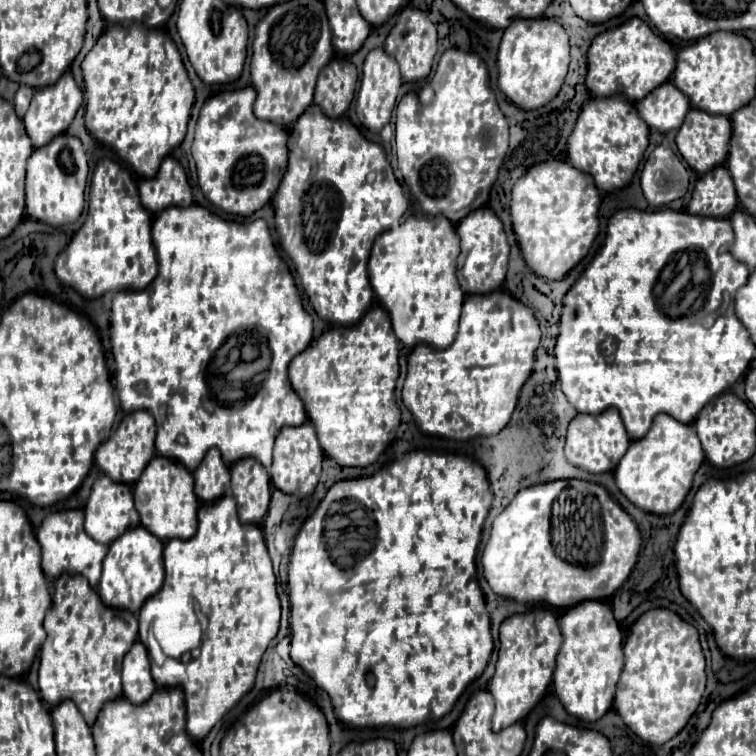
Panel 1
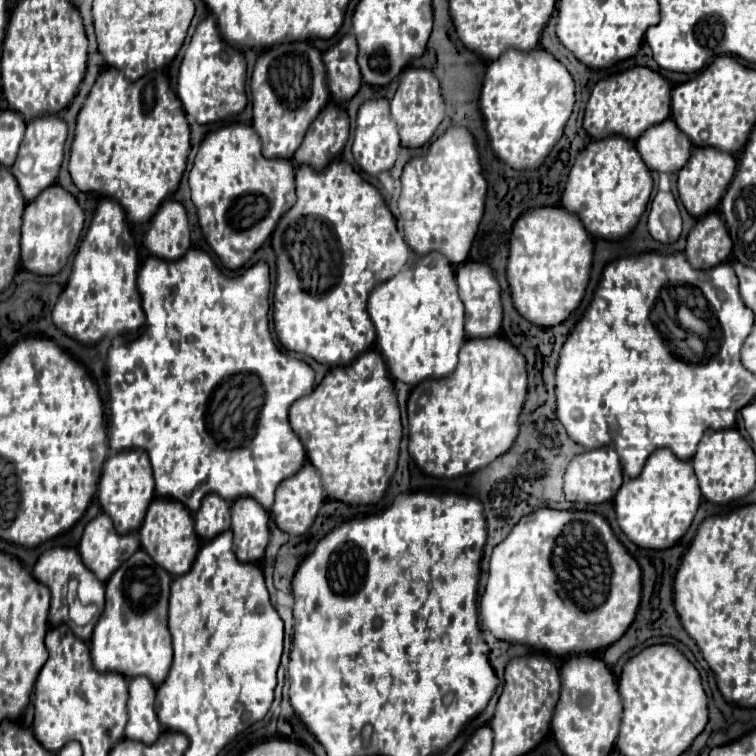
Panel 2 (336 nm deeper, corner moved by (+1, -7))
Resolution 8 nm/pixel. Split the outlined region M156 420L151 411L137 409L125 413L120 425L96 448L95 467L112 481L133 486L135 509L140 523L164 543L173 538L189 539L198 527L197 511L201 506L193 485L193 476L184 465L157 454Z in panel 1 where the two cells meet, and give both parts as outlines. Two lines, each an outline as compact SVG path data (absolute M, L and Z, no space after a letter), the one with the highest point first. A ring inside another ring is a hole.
M137 409L131 413L125 413L120 425L111 432L110 437L96 448L95 467L101 473L111 477L112 481L124 482L130 486L138 481L144 468L154 456L157 455L156 440L156 420L151 411L147 409Z
M159 454L154 456L133 484L133 497L142 526L164 543L173 538L189 539L196 533L197 511L202 502L196 496L192 472L181 463Z

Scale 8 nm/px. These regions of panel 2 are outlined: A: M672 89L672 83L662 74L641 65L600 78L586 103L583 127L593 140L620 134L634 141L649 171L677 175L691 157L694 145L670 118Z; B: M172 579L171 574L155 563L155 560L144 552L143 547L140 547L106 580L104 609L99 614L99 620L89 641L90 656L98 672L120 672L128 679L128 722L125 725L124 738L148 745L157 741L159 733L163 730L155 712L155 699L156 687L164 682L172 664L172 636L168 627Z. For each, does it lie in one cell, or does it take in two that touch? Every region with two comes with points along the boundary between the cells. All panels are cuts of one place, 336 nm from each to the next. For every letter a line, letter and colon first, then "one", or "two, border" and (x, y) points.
A: two, border (669, 118), (666, 117), (662, 121), (651, 125), (634, 141)
B: two, border (128, 679), (134, 675), (144, 675), (155, 687)

